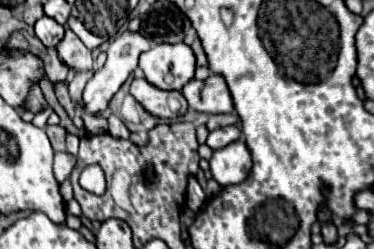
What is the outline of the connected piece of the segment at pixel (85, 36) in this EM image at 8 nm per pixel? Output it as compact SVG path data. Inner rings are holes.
M70 17L68 19L68 27L78 35L78 39L88 47L88 49L96 49L98 45L102 45L104 43L104 39L102 37L98 37L98 35L94 35L94 33L90 33L76 17Z

